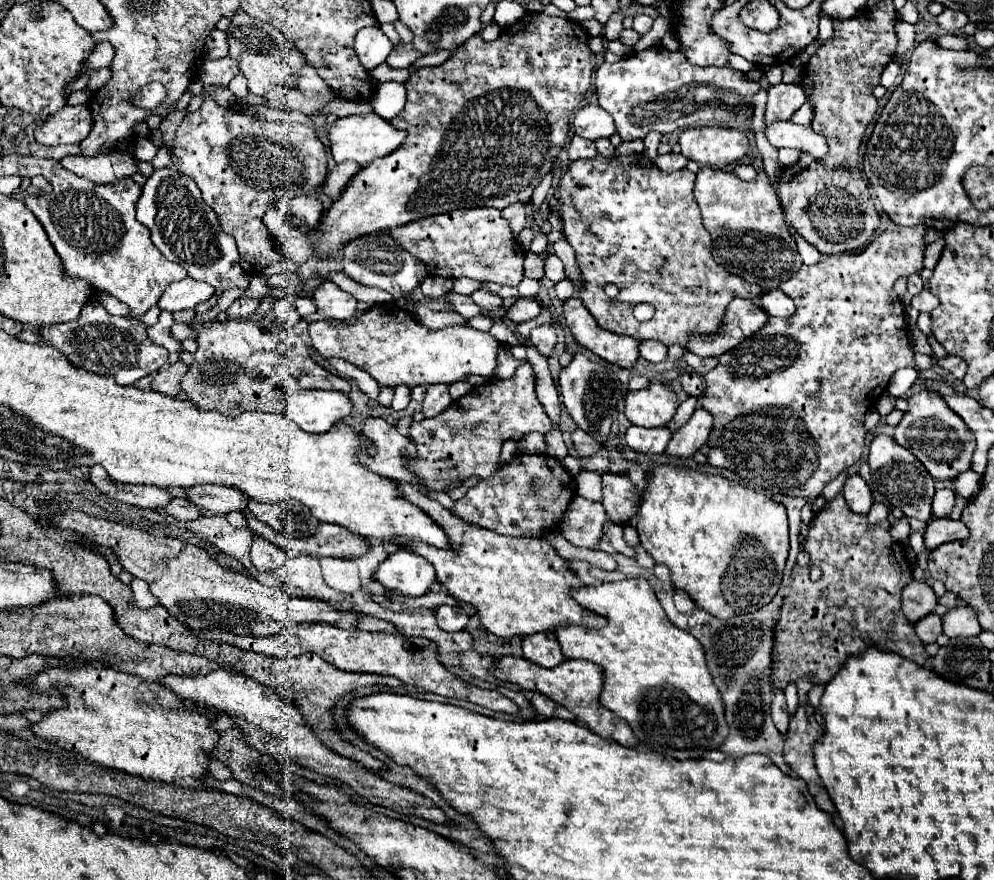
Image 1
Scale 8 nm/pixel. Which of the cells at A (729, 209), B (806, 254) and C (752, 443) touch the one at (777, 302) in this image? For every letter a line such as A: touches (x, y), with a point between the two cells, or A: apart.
A: touches (770, 287)
B: apart
C: touches (793, 303)

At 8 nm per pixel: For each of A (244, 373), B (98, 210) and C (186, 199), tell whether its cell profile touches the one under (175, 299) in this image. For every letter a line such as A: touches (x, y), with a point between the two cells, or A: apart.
A: apart
B: touches (168, 285)
C: touches (201, 281)

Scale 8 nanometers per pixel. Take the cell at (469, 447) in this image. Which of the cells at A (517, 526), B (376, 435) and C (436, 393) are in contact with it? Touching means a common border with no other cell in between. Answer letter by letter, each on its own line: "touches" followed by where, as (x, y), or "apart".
A: touches (491, 476)
B: touches (412, 472)
C: touches (440, 411)

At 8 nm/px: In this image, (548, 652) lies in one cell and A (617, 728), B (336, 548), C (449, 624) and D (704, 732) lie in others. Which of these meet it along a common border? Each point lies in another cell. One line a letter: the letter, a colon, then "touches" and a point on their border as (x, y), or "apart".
A: touches (540, 665)
B: apart
C: apart
D: touches (559, 644)

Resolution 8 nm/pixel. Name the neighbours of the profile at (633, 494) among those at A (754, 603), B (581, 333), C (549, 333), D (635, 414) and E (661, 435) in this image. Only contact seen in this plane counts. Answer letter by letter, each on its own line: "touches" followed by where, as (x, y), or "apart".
A: touches (639, 504)
B: apart
C: apart
D: apart
E: apart

